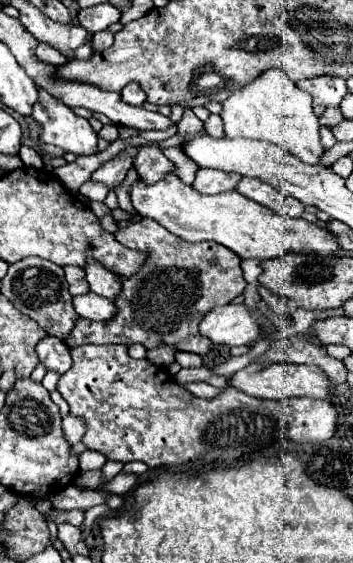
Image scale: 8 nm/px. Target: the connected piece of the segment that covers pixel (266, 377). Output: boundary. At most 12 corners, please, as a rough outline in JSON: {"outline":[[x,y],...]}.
{"outline":[[251,363],[229,385],[257,399],[325,399],[317,367]]}

